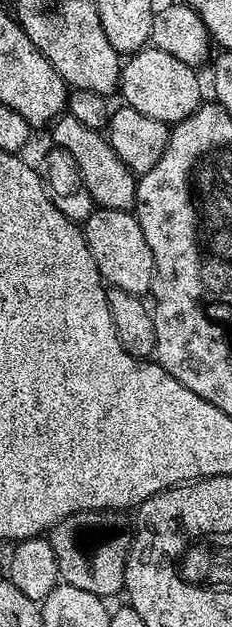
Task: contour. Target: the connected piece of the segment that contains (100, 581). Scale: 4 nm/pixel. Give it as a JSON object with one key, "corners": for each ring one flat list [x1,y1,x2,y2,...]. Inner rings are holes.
{"corners":[[121,510,77,512,53,527,47,539,51,550,55,550,59,577,64,583,102,598,110,598,124,589,127,558,133,545,131,520,125,516,128,515]]}

